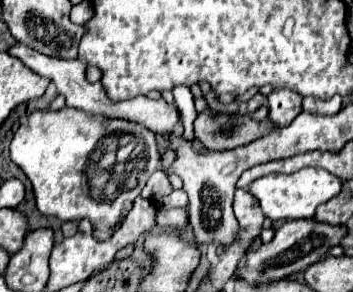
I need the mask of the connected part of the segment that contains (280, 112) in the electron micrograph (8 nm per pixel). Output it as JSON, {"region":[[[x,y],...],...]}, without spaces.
{"region":[[[280,89],[268,95],[268,105],[270,105],[268,117],[274,123],[274,127],[286,127],[302,111],[302,97],[300,93]]]}

